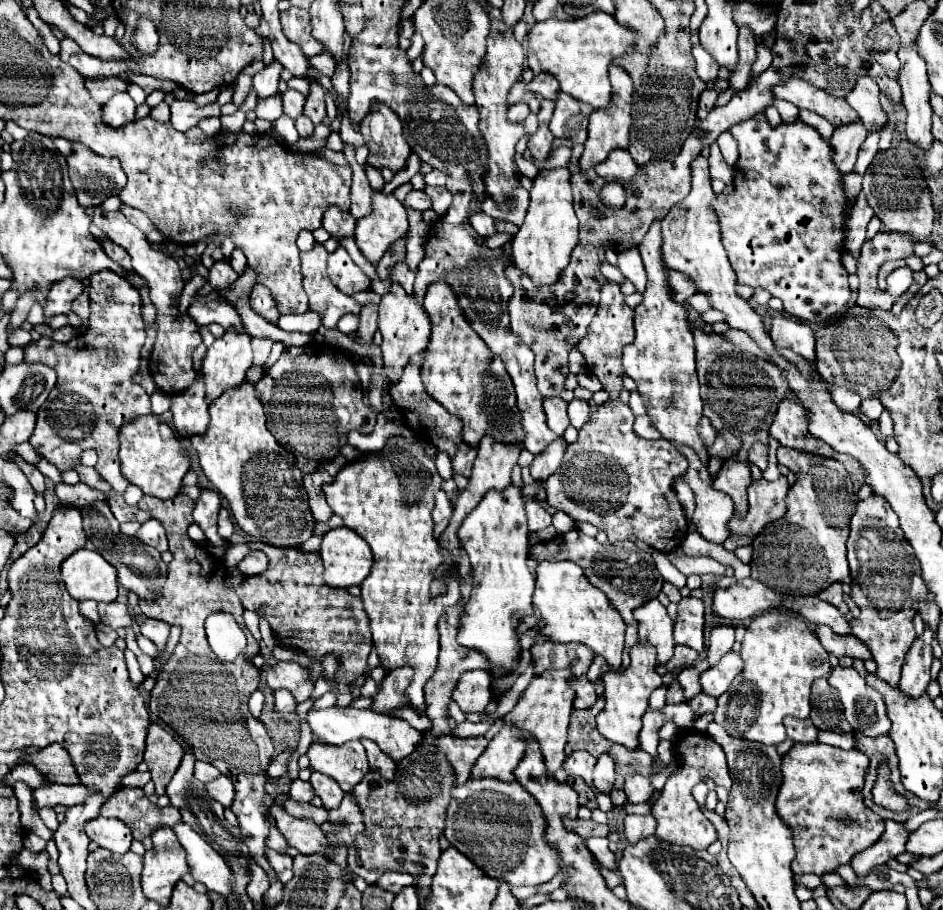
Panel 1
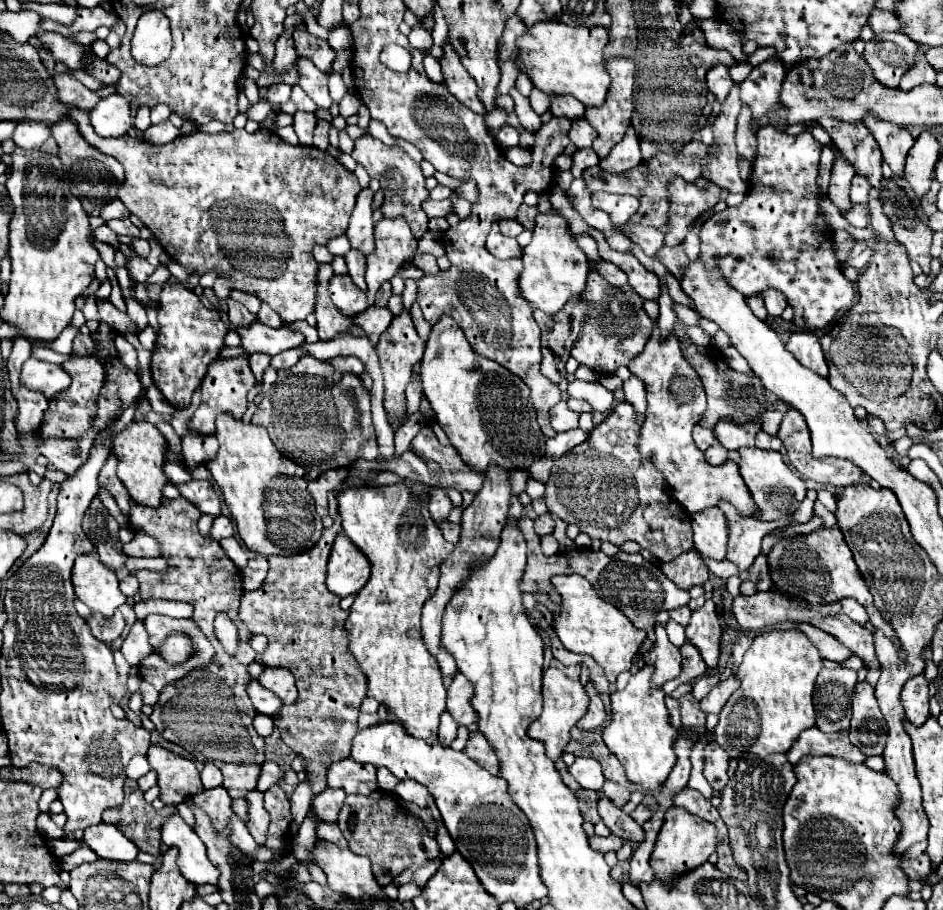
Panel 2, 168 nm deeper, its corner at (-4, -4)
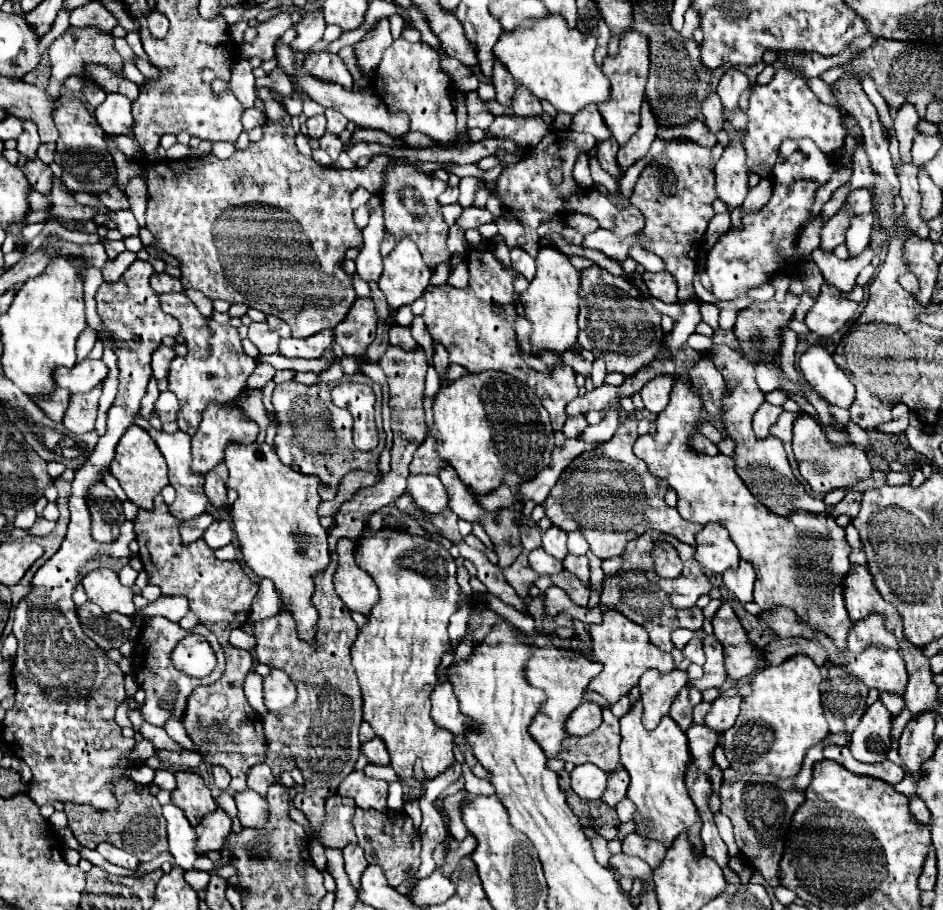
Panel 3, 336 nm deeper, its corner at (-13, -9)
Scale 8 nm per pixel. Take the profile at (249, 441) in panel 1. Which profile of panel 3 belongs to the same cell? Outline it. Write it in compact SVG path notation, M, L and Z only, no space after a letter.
M230 444L224 462L230 474L228 488L240 494L232 504L230 516L244 562L258 578L270 578L274 582L282 604L296 620L300 640L314 646L318 624L318 612L312 604L316 590L314 576L324 572L330 564L328 532L320 526L316 514L320 504L316 492L320 478L304 476L284 466L268 444Z

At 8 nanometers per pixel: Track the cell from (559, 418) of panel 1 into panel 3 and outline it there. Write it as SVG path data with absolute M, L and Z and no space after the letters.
M580 414L580 416L568 418L566 424L564 424L564 428L562 428L562 432L564 432L566 438L578 438L580 432L584 432L586 426L588 426L588 422L586 422L586 418Z

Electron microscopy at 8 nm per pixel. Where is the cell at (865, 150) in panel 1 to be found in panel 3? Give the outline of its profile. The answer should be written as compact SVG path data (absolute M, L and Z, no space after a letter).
M856 188L856 190L852 190L852 192L848 194L846 202L848 202L848 206L850 206L850 210L852 210L854 214L872 212L872 208L874 208L872 196L870 196L870 192L868 192L866 188Z

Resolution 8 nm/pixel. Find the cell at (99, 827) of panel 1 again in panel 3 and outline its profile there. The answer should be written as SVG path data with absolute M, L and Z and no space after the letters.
M100 844L98 848L96 848L110 864L116 864L116 866L122 866L122 868L130 868L130 870L136 870L138 868L138 860L136 860L136 856L132 856L130 852L124 852L124 850L118 850L118 848L114 848L114 846L110 846L110 844Z

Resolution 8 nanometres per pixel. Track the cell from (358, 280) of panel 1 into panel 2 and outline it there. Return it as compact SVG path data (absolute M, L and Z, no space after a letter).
M347 273L331 277L329 295L333 303L349 317L367 309L367 291L359 289Z

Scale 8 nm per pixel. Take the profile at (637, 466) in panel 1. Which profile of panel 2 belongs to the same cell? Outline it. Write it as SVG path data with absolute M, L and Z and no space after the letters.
M617 403L611 415L591 431L587 443L559 457L545 485L545 501L551 513L559 515L565 523L577 525L591 539L615 545L633 539L659 561L667 563L693 547L691 519L667 495L663 473L639 455L639 425L635 415L629 403Z

